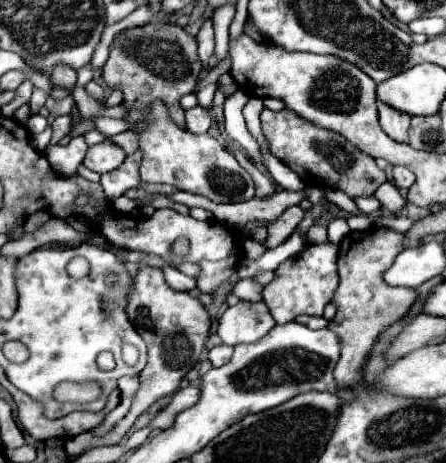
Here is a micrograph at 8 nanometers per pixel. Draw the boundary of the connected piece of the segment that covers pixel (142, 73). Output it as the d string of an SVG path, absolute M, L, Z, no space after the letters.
M149 22L145 26L123 30L115 36L109 48L107 64L103 66L103 80L111 90L123 92L127 122L141 120L145 116L145 106L151 100L161 98L167 104L173 122L185 128L185 111L181 108L180 100L197 88L201 72L203 66L197 56L197 40L193 34L177 24Z

